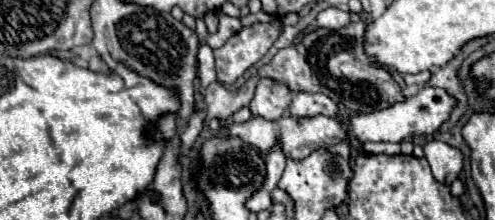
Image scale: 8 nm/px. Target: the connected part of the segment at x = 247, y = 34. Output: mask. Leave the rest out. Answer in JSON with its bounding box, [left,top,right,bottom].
[215,22,281,82]

